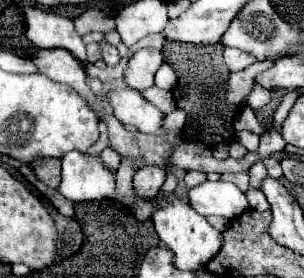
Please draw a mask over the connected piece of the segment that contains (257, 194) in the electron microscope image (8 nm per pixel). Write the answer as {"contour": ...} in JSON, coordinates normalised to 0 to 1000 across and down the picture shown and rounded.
{"contour":[[[813,680],[806,701],[813,701],[819,737],[826,737],[832,752],[845,752],[845,759],[878,759],[878,752],[885,752],[878,716],[872,716],[872,701],[865,701],[859,680]]]}

